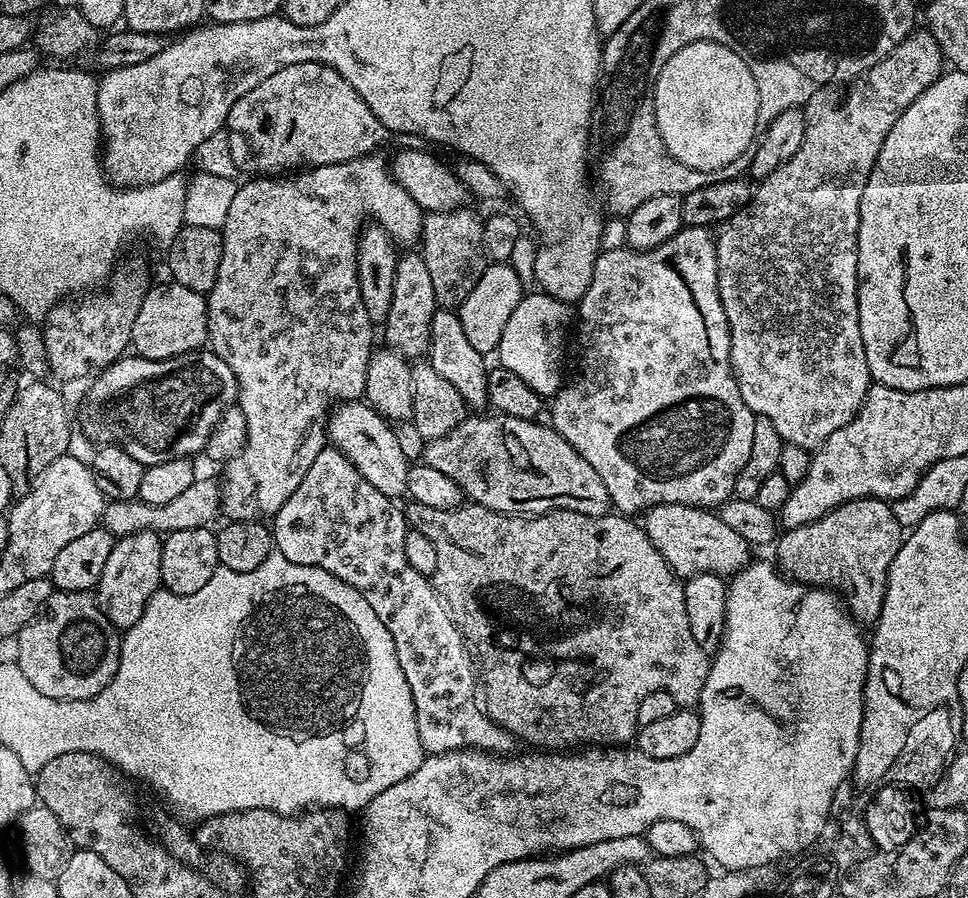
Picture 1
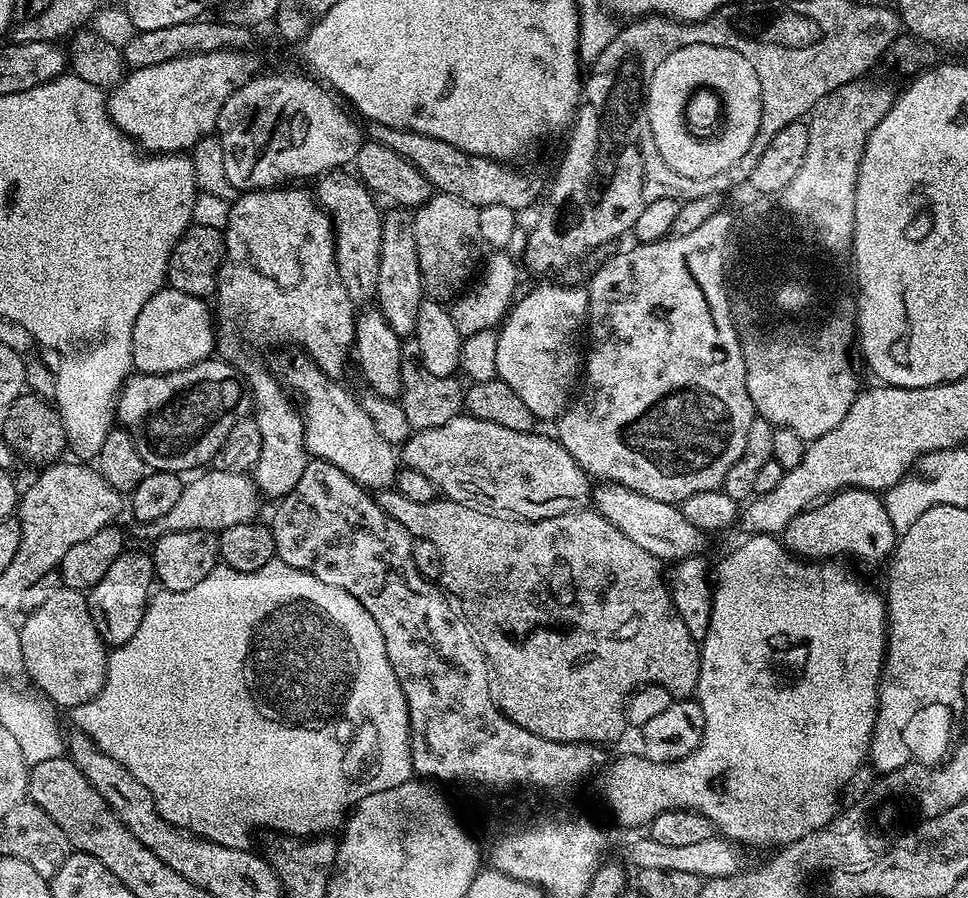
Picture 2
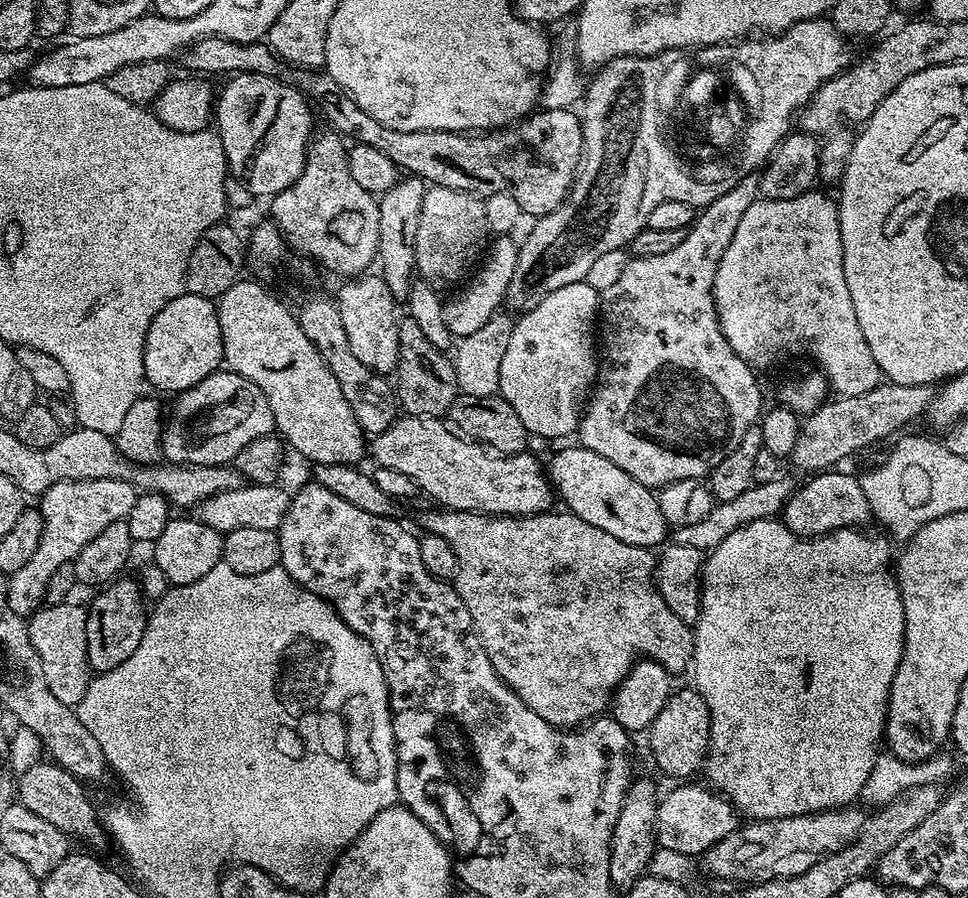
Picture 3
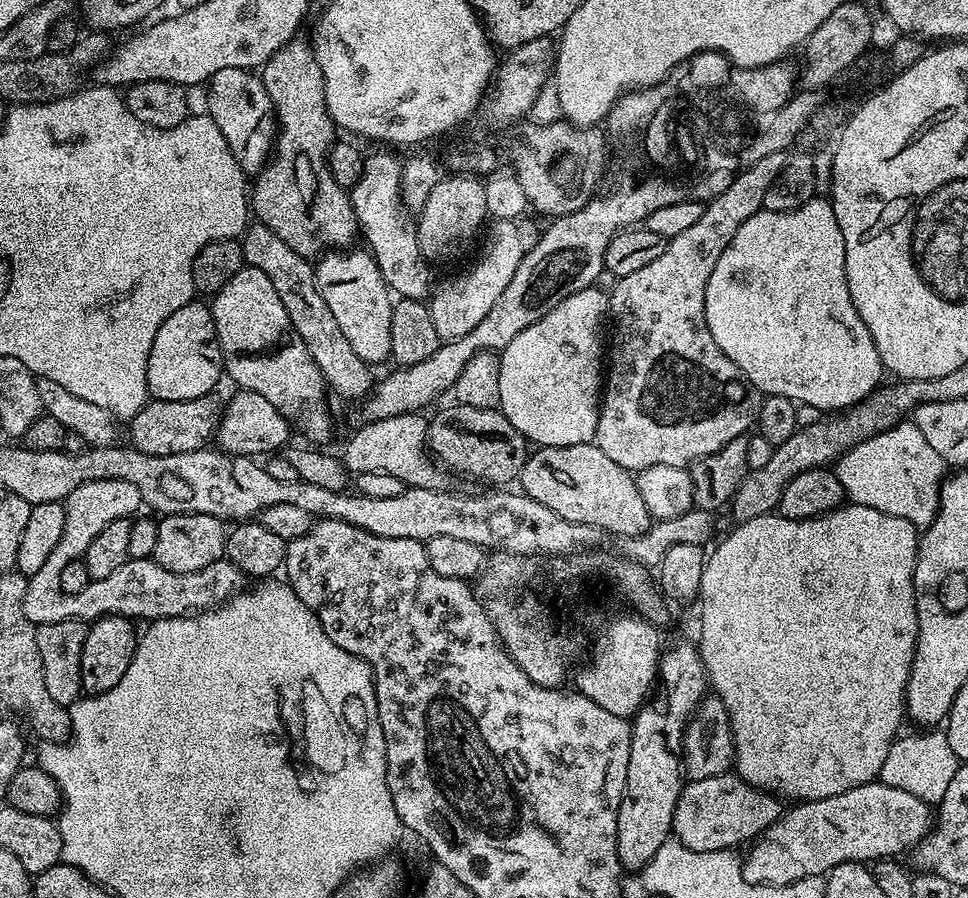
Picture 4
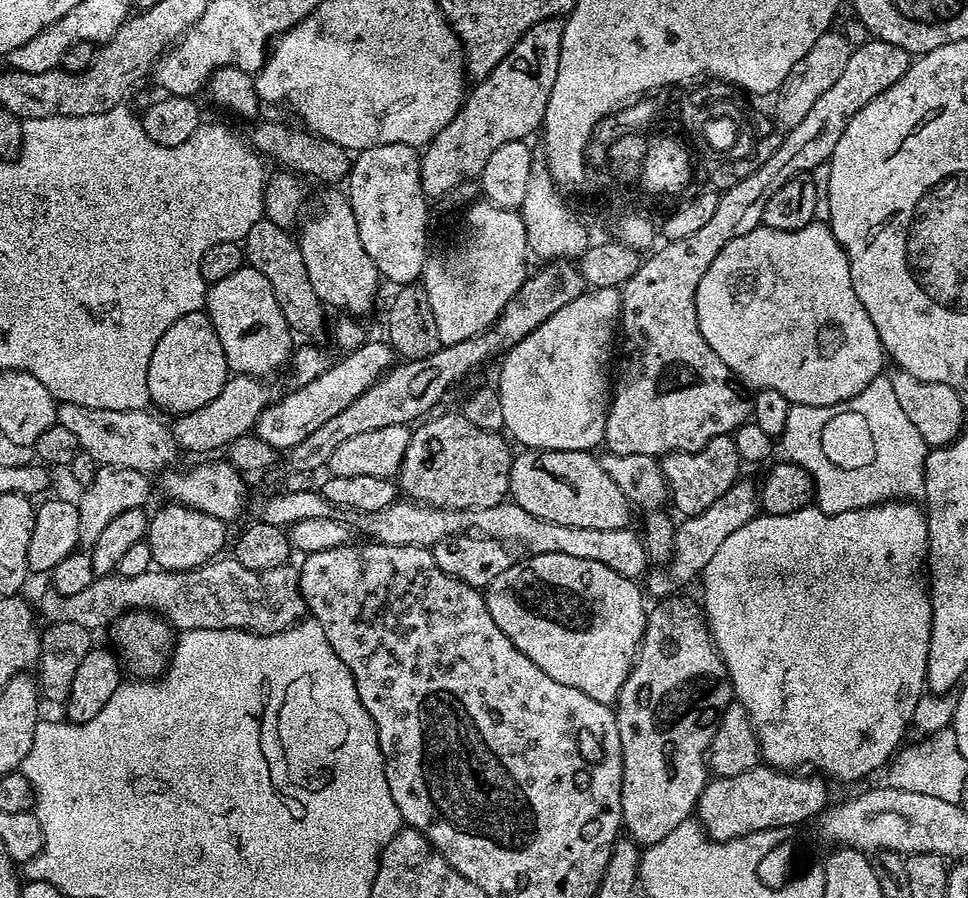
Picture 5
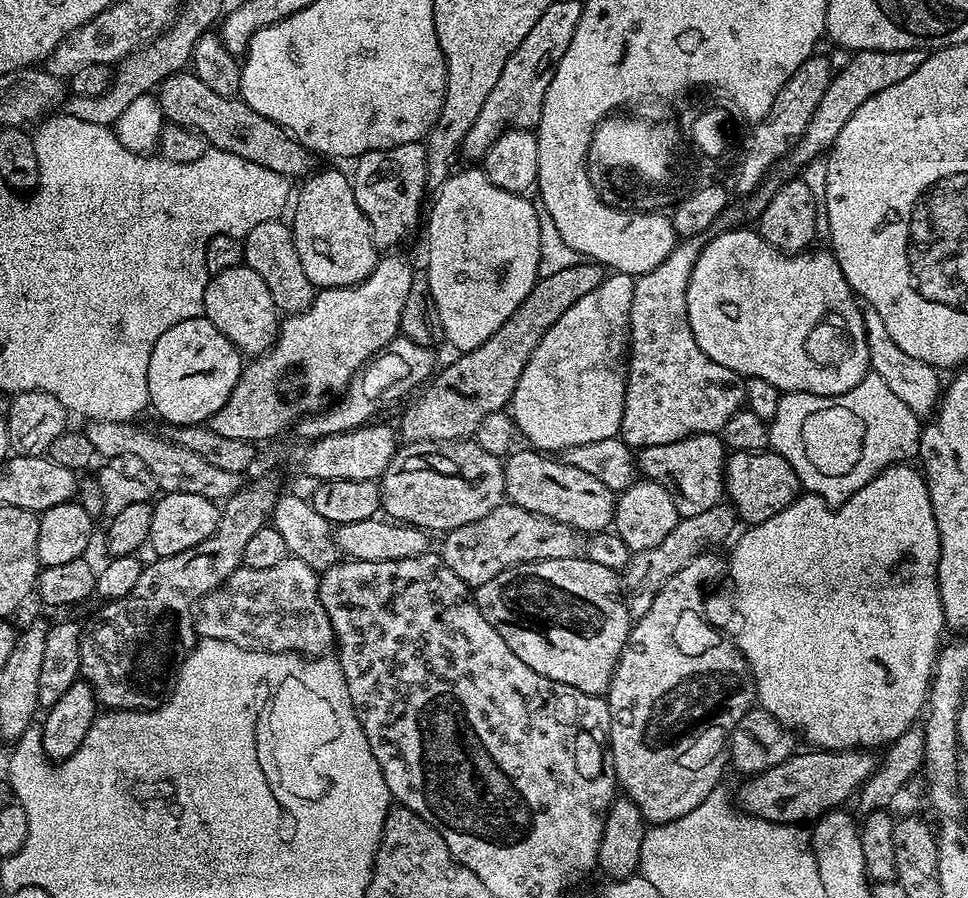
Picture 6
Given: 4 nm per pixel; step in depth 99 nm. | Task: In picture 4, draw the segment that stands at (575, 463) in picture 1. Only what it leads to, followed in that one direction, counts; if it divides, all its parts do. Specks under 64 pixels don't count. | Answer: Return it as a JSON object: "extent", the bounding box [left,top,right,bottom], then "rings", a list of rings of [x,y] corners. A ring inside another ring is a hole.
{"extent":[342,412,444,488],"rings":[[[415,412],[382,418],[378,422],[361,423],[360,429],[344,444],[342,459],[349,473],[394,474],[410,488],[444,488],[443,467],[428,450],[428,420]]]}

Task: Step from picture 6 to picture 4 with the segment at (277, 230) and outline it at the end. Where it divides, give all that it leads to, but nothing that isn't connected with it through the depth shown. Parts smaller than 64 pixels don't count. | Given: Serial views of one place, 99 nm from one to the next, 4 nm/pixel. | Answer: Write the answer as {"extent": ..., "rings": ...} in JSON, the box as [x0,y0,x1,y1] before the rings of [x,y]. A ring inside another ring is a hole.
{"extent":[242,222,374,400],"rings":[[[259,222],[253,223],[245,231],[242,247],[245,265],[262,270],[262,274],[270,278],[282,306],[286,306],[286,314],[290,314],[290,322],[294,322],[294,330],[298,330],[298,338],[306,342],[306,350],[310,350],[310,358],[314,358],[325,385],[331,391],[333,388],[344,400],[363,400],[374,387],[373,369],[358,358],[358,354],[354,354],[346,334],[342,334],[334,314],[330,314],[330,306],[326,306],[316,285],[313,261],[302,254],[294,254],[294,250],[290,250],[290,246],[286,246],[286,242],[282,242],[282,238],[270,230],[270,226]]]}

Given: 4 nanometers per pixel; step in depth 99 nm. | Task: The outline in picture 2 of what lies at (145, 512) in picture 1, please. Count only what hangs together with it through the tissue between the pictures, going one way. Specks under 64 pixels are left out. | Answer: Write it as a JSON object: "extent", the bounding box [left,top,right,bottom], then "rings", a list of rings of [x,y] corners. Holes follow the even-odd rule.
{"extent":[134,468,262,542],"rings":[[[210,468],[195,476],[198,477],[185,485],[182,498],[169,513],[156,520],[134,524],[136,537],[152,542],[166,533],[177,533],[181,530],[219,533],[220,530],[228,529],[230,526],[251,523],[257,517],[255,515],[262,500],[259,488],[249,475]]]}

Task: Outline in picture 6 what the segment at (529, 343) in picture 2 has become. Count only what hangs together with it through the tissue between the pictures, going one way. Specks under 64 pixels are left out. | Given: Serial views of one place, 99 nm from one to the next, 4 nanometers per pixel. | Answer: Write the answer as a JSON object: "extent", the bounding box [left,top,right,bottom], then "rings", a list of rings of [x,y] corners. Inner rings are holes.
{"extent":[510,272,636,454],"rings":[[[612,272],[598,287],[590,290],[590,294],[585,294],[583,298],[578,298],[578,302],[574,302],[574,306],[570,306],[566,310],[566,314],[562,314],[562,318],[558,318],[558,322],[554,322],[554,326],[550,326],[550,330],[546,330],[546,334],[542,334],[542,338],[534,346],[534,352],[530,354],[530,360],[526,362],[526,366],[522,370],[522,376],[518,378],[518,384],[514,386],[514,392],[510,401],[510,415],[512,423],[515,425],[515,431],[520,436],[521,434],[524,435],[532,443],[529,445],[533,449],[545,454],[560,454],[563,453],[565,448],[582,446],[582,442],[602,442],[602,438],[619,436],[624,399],[626,398],[626,382],[628,381],[626,353],[630,348],[630,337],[628,334],[628,327],[630,326],[630,298],[634,298],[635,285],[636,281],[633,277],[627,276],[624,272]]]}

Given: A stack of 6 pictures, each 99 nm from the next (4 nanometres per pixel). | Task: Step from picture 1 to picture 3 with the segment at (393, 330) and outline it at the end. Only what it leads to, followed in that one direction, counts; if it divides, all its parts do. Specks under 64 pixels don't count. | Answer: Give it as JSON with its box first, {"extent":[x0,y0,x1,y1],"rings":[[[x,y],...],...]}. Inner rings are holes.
{"extent":[378,175,425,302],"rings":[[[405,175],[397,179],[390,190],[379,197],[378,203],[378,269],[379,275],[386,282],[390,294],[398,302],[408,299],[408,292],[414,283],[416,272],[416,235],[418,234],[418,218],[422,214],[422,198],[425,181],[417,176]]]}

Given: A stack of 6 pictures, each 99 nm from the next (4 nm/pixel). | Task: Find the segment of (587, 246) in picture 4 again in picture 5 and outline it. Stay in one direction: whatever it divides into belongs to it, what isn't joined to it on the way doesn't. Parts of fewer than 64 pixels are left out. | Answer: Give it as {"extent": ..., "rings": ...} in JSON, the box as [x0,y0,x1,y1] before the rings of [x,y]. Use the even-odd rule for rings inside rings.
{"extent":[287,259,585,474],"rings":[[[554,259],[540,267],[544,268],[538,269],[537,272],[535,269],[529,275],[524,285],[518,290],[518,294],[514,294],[514,298],[506,302],[499,318],[482,334],[468,338],[466,342],[443,345],[437,352],[430,354],[430,358],[404,360],[397,363],[379,380],[376,380],[374,386],[370,386],[370,390],[358,394],[358,398],[354,398],[354,402],[350,402],[346,410],[334,414],[334,418],[318,426],[318,430],[312,431],[307,438],[302,438],[298,446],[287,449],[287,471],[316,474],[319,468],[323,469],[330,462],[334,450],[338,450],[338,446],[342,446],[342,442],[346,442],[349,438],[366,434],[366,430],[379,430],[381,426],[411,425],[427,417],[433,411],[431,408],[459,380],[466,379],[475,368],[482,367],[487,360],[495,361],[503,357],[504,353],[509,352],[514,345],[522,342],[526,334],[542,326],[542,322],[550,318],[550,314],[562,310],[562,306],[574,302],[574,298],[578,298],[585,292],[584,275],[575,263],[567,259]]]}

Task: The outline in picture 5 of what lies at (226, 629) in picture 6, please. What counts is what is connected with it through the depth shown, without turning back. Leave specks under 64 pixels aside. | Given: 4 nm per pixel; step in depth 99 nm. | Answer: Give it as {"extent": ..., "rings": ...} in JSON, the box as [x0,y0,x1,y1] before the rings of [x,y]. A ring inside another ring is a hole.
{"extent":[38,556,306,635],"rings":[[[233,556],[217,557],[203,567],[188,572],[151,568],[134,578],[126,578],[119,574],[99,577],[84,591],[83,596],[60,596],[51,590],[45,592],[45,596],[40,600],[40,608],[38,604],[38,612],[39,615],[41,612],[45,616],[48,624],[74,622],[74,626],[82,626],[90,632],[102,626],[107,627],[124,612],[151,611],[166,617],[173,629],[180,632],[190,629],[242,629],[264,635],[292,627],[306,612],[304,599],[300,593],[300,573],[291,563],[271,570],[256,571],[242,566]]]}

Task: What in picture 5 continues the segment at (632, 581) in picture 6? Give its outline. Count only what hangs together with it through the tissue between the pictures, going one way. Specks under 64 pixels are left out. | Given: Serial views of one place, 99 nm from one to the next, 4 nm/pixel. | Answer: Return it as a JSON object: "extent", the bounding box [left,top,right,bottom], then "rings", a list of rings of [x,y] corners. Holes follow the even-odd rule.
{"extent":[647,478,760,598],"rings":[[[741,478],[734,486],[730,486],[730,490],[726,490],[726,494],[722,494],[722,498],[718,498],[718,502],[714,502],[714,506],[706,506],[706,510],[702,510],[702,514],[697,516],[681,519],[672,541],[672,553],[666,564],[668,572],[663,572],[660,569],[663,567],[656,566],[647,573],[647,595],[656,596],[655,598],[677,595],[681,591],[680,584],[690,583],[695,576],[697,579],[704,568],[710,566],[710,558],[714,558],[714,553],[722,546],[722,542],[726,542],[726,538],[734,534],[734,530],[746,526],[746,522],[753,520],[760,511],[759,487],[755,483],[752,485],[747,478]]]}

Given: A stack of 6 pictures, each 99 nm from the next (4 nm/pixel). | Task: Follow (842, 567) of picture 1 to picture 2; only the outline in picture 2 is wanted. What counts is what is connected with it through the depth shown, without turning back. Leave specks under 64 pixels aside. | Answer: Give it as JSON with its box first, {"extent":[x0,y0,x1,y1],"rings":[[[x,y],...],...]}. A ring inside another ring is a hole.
{"extent":[782,488,898,564],"rings":[[[846,488],[844,489],[843,492],[834,493],[833,496],[827,497],[827,499],[825,499],[823,502],[817,503],[815,506],[807,508],[805,512],[803,512],[802,514],[798,514],[798,518],[794,518],[794,522],[790,522],[790,526],[786,526],[786,530],[784,531],[784,533],[782,533],[782,543],[784,547],[787,548],[788,551],[791,552],[793,556],[805,562],[832,562],[835,561],[837,558],[844,558],[840,556],[853,556],[854,559],[861,560],[861,562],[864,564],[876,564],[879,562],[879,560],[885,559],[884,561],[887,561],[889,557],[891,557],[893,553],[895,553],[897,539],[898,539],[898,533],[894,530],[894,522],[890,522],[890,514],[886,514],[886,506],[884,505],[883,499],[881,499],[881,497],[877,495],[877,493],[866,491],[865,488]]]}

